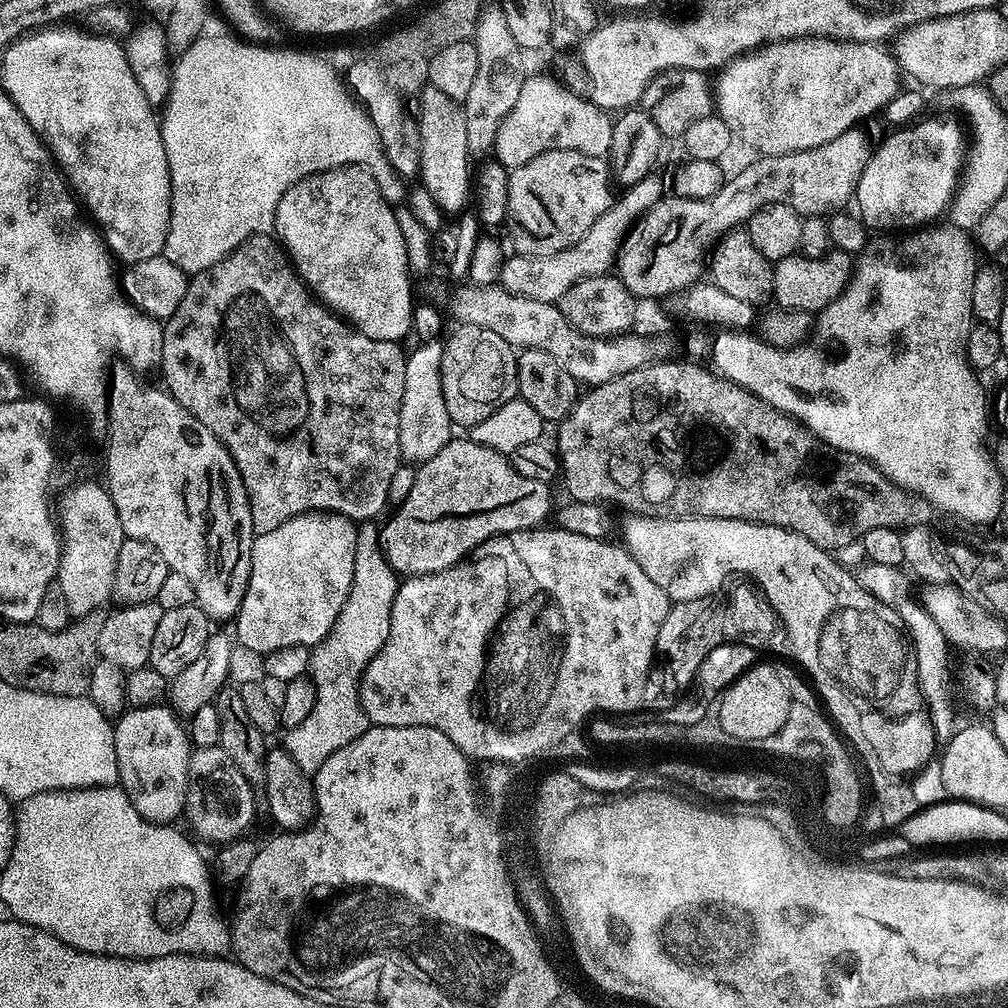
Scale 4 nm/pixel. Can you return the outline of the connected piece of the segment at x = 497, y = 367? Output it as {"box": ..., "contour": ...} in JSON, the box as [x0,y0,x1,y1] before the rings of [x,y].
{"box":[441,323,517,430],"contour":[[[457,323],[457,328],[443,341],[441,382],[446,409],[457,429],[471,430],[478,422],[490,418],[498,406],[517,399],[517,349],[492,328]]]}

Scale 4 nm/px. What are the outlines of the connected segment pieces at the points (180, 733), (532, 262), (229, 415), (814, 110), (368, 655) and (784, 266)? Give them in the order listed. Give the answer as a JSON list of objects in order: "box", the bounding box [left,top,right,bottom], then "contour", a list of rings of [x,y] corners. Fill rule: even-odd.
[{"box":[112,703,194,824],"contour":[[[159,703],[145,708],[128,708],[115,721],[112,730],[114,750],[118,758],[119,787],[123,788],[125,794],[128,795],[134,810],[138,810],[140,817],[154,824],[168,824],[175,821],[172,819],[176,815],[184,812],[186,790],[188,789],[188,767],[194,751],[192,741],[188,738],[185,721],[171,707],[164,707],[163,703]]]},{"box":[499,174,662,304],"contour":[[[656,174],[644,176],[638,183],[627,185],[623,191],[624,194],[613,199],[606,214],[602,214],[602,218],[598,218],[598,222],[594,222],[594,226],[590,226],[590,230],[586,230],[584,237],[574,246],[549,256],[509,255],[500,268],[499,287],[511,296],[556,304],[575,284],[586,278],[605,275],[616,263],[616,253],[620,251],[624,236],[662,198],[660,180]]]},{"box":[158,237,407,536],"contour":[[[253,237],[237,248],[225,260],[220,260],[204,272],[195,273],[188,281],[188,289],[178,310],[163,321],[164,337],[158,354],[164,371],[163,387],[218,438],[226,448],[242,482],[246,486],[248,505],[252,515],[252,531],[256,536],[270,534],[282,522],[309,512],[337,512],[353,522],[372,522],[383,508],[389,507],[390,481],[394,470],[402,463],[399,450],[399,411],[405,390],[407,355],[401,345],[392,340],[375,340],[356,331],[351,324],[325,308],[312,295],[307,284],[296,275],[283,247],[275,239]]]},{"box":[714,38,902,156],"contour":[[[805,38],[802,40],[786,40],[778,44],[769,44],[753,54],[745,54],[732,61],[719,73],[720,81],[717,79],[714,84],[714,104],[718,109],[718,115],[724,119],[732,128],[733,133],[737,137],[740,136],[752,148],[757,148],[756,152],[760,156],[768,156],[768,150],[784,150],[784,154],[791,152],[805,152],[811,148],[818,148],[838,138],[838,134],[842,134],[846,130],[863,125],[863,120],[871,118],[875,112],[884,112],[895,96],[902,91],[902,73],[896,57],[891,51],[888,52],[887,47],[877,46],[874,44],[850,44],[848,43],[848,54],[872,54],[872,60],[866,60],[864,64],[846,64],[846,68],[838,68],[840,64],[836,64],[836,68],[826,68],[822,76],[818,76],[816,80],[808,80],[806,74],[798,74],[802,70],[796,70],[796,64],[806,64],[804,58],[786,58],[786,56],[806,56],[810,54],[836,54],[836,50],[832,48],[838,47],[839,41],[826,40],[823,38]],[[786,86],[810,86],[808,92],[816,94],[814,100],[810,100],[810,108],[802,110],[802,112],[786,112],[790,114],[790,126],[782,126],[776,128],[772,124],[774,116],[778,110],[774,110],[778,106],[778,88],[786,88]]]},{"box":[282,527,397,774],"contour":[[[357,527],[350,594],[346,594],[346,602],[342,602],[342,610],[328,637],[311,649],[308,657],[316,701],[306,720],[296,729],[288,730],[285,740],[282,740],[282,747],[304,772],[315,774],[334,750],[350,746],[354,738],[369,728],[368,715],[360,704],[360,680],[378,650],[384,648],[386,634],[390,634],[390,610],[394,606],[397,587],[397,577],[390,571],[380,551],[380,528],[361,530]]]},{"box":[772,251,854,314],"contour":[[[829,251],[829,256],[802,256],[795,254],[782,258],[772,270],[772,294],[779,307],[790,312],[819,314],[830,307],[849,286],[854,271],[854,260],[849,253]]]}]

